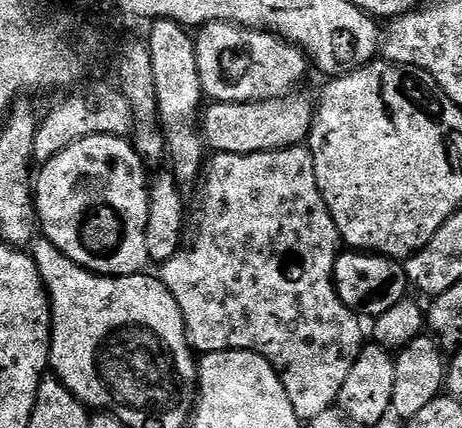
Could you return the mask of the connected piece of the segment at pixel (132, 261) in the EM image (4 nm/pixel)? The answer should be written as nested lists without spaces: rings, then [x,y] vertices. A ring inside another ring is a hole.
[[[92,135],[91,137],[87,137],[86,139],[80,139],[79,141],[75,141],[71,146],[67,149],[63,149],[59,152],[54,159],[48,159],[48,161],[43,164],[40,168],[41,172],[36,172],[35,175],[35,202],[37,205],[37,218],[39,220],[39,227],[43,234],[46,235],[55,245],[55,249],[59,249],[62,251],[68,259],[71,261],[75,261],[75,265],[79,265],[83,269],[87,269],[88,271],[95,272],[96,275],[136,275],[138,273],[144,272],[146,270],[145,263],[148,264],[150,262],[149,254],[147,253],[147,217],[149,216],[149,184],[150,180],[145,179],[145,171],[147,171],[146,164],[141,162],[139,156],[137,156],[137,150],[133,148],[132,142],[128,138],[119,136],[119,135]]]

